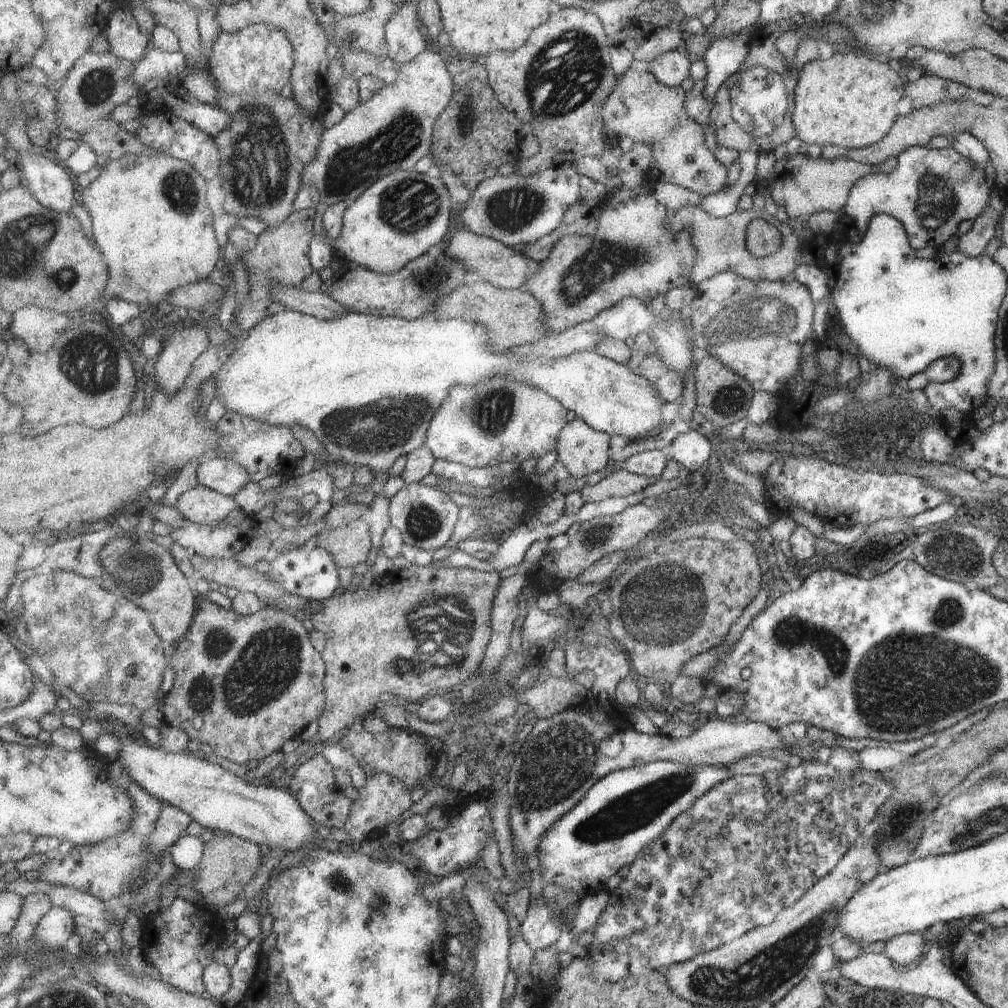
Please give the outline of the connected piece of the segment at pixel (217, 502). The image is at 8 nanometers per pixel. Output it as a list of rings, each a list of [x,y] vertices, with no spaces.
[[[204,486],[185,491],[175,505],[176,510],[191,523],[213,525],[227,519],[240,506],[233,497],[227,497]]]

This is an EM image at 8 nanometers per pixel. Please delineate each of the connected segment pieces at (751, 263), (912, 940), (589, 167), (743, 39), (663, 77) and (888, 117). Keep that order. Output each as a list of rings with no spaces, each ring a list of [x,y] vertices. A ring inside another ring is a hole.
[[[696,205],[685,206],[672,213],[671,226],[677,232],[681,232],[685,228],[692,231],[691,240],[698,249],[696,266],[692,275],[692,283],[696,285],[705,283],[705,280],[709,280],[710,277],[727,270],[753,282],[760,282],[761,280],[783,281],[786,276],[794,272],[798,265],[809,264],[810,262],[819,270],[823,270],[825,266],[830,266],[823,258],[827,245],[830,243],[840,247],[844,240],[844,227],[839,222],[834,223],[834,228],[828,234],[824,232],[814,233],[803,219],[788,218],[786,222],[778,222],[765,210],[755,211],[751,208],[747,211],[735,211],[722,219],[715,219],[713,216],[705,215],[701,208]],[[754,219],[763,220],[778,231],[780,246],[774,254],[760,258],[749,254],[748,224]],[[835,228],[839,228],[839,232],[833,236]]]
[[[905,933],[886,940],[882,953],[896,967],[909,968],[926,953],[927,945],[919,933]]]
[[[563,8],[547,24],[533,30],[533,36],[517,52],[500,49],[482,60],[501,105],[522,123],[529,123],[540,141],[540,152],[531,158],[519,158],[517,175],[535,175],[572,163],[581,175],[605,185],[609,192],[624,188],[621,178],[611,176],[600,160],[606,144],[602,111],[617,80],[610,56],[614,44],[597,16],[579,8]]]
[[[743,31],[735,36],[716,39],[706,50],[703,60],[707,68],[703,98],[712,102],[721,85],[731,74],[739,71],[748,54],[748,33]]]
[[[684,49],[660,55],[655,61],[645,64],[644,71],[652,73],[663,85],[679,87],[691,77],[691,58]]]
[[[836,53],[827,60],[815,60],[801,68],[794,86],[794,104],[790,113],[795,135],[807,145],[825,147],[835,146],[841,149],[862,149],[876,144],[887,135],[897,116],[896,104],[902,98],[904,84],[897,74],[871,56],[856,53]]]

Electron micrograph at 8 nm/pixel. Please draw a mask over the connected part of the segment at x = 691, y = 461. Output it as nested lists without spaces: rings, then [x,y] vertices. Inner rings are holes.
[[[694,429],[679,434],[673,442],[673,458],[679,460],[689,471],[704,476],[705,466],[711,450],[709,441]]]

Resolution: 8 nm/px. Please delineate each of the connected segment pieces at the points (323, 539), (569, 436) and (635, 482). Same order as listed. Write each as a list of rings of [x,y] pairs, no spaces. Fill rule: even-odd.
[[[362,519],[346,528],[329,528],[314,539],[314,543],[328,550],[337,566],[354,568],[370,560],[372,533],[368,519]]]
[[[578,416],[561,432],[556,451],[558,460],[571,476],[586,478],[609,464],[611,436],[597,431]]]
[[[623,468],[594,486],[585,485],[581,490],[582,500],[585,503],[593,503],[609,498],[626,498],[647,488],[653,482],[655,483],[655,480],[635,475]]]

